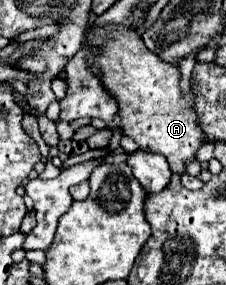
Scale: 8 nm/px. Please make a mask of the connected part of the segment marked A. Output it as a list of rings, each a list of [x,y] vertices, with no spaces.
[[[106,26],[88,36],[88,42],[100,50],[100,56],[88,60],[88,64],[92,72],[102,78],[104,88],[118,100],[122,132],[142,150],[162,154],[174,174],[186,174],[186,164],[196,158],[196,152],[204,144],[206,136],[198,124],[194,108],[196,92],[180,90],[180,68],[152,54],[144,46],[142,38],[126,26]]]

